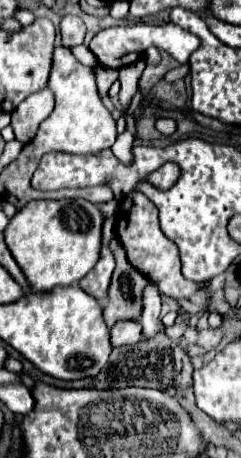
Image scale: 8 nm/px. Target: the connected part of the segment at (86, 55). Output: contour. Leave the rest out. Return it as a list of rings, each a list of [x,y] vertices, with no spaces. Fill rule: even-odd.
[[[85,45],[71,47],[70,51],[79,62],[86,66],[94,67],[98,63],[95,55]]]

